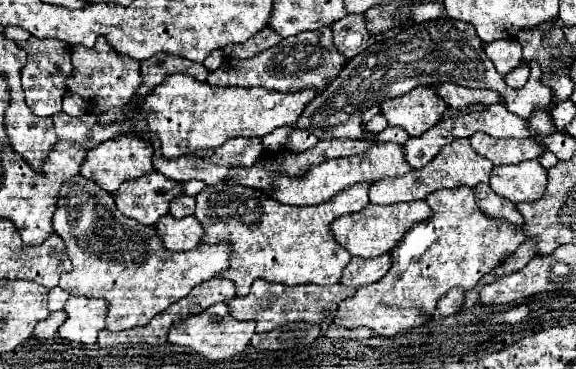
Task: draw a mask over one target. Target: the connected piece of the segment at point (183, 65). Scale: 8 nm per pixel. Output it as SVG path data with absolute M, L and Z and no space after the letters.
M156 54L154 58L148 58L142 62L142 86L138 88L136 96L140 102L146 94L150 94L154 90L156 84L160 84L168 74L188 74L192 78L198 78L198 80L206 80L208 76L208 70L204 68L204 64L198 64L198 62L192 62L188 58L180 58L180 56L174 56L174 54Z

